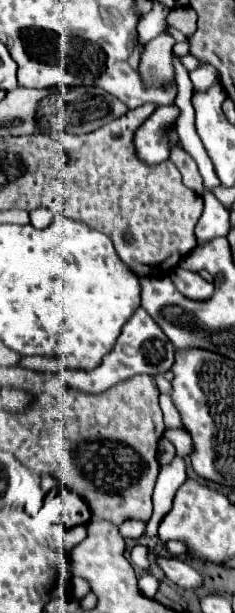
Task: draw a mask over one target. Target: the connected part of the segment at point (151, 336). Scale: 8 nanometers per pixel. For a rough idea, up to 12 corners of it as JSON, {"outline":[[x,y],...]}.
{"outline":[[143,308],[89,372],[63,370],[97,394],[135,374],[163,374],[173,344]]}

